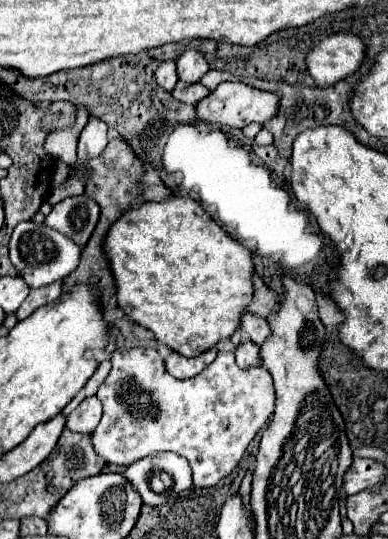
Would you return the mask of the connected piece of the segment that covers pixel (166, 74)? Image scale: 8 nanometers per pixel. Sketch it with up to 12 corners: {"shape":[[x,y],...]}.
{"shape":[[175,62],[155,70],[155,82],[171,92],[177,84]]}

